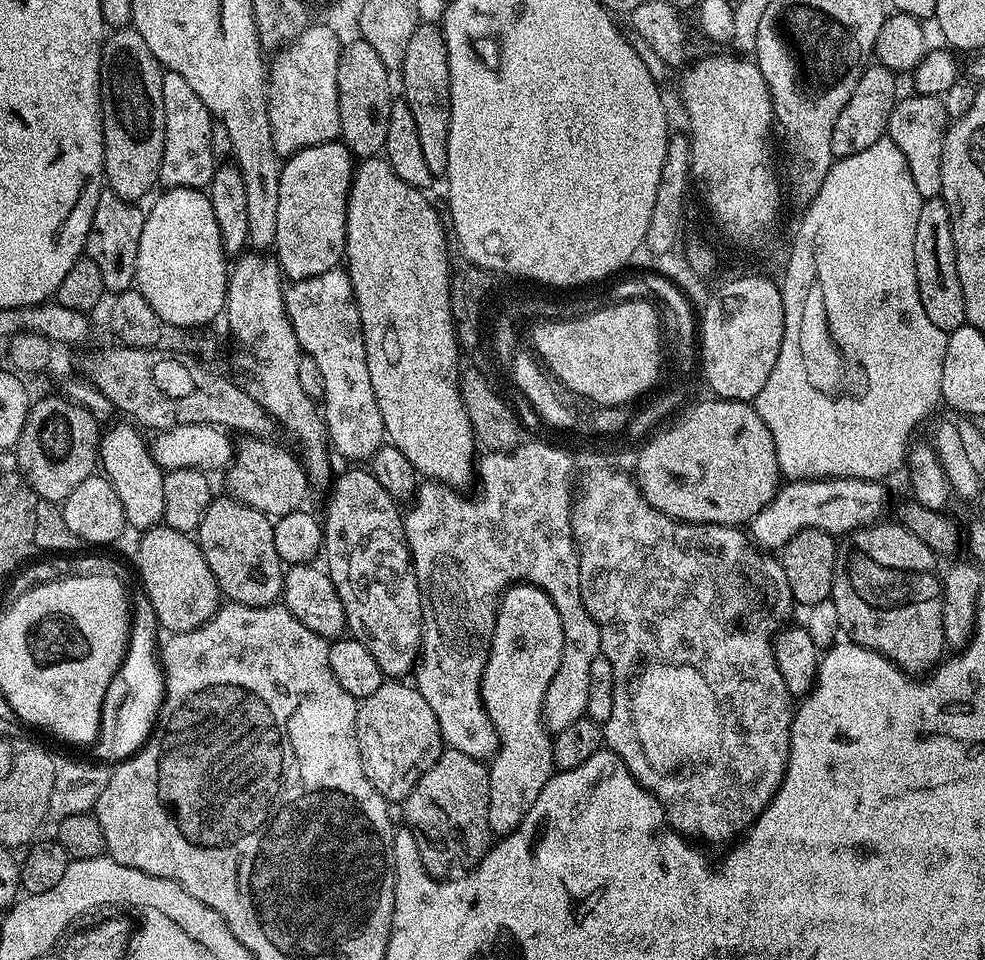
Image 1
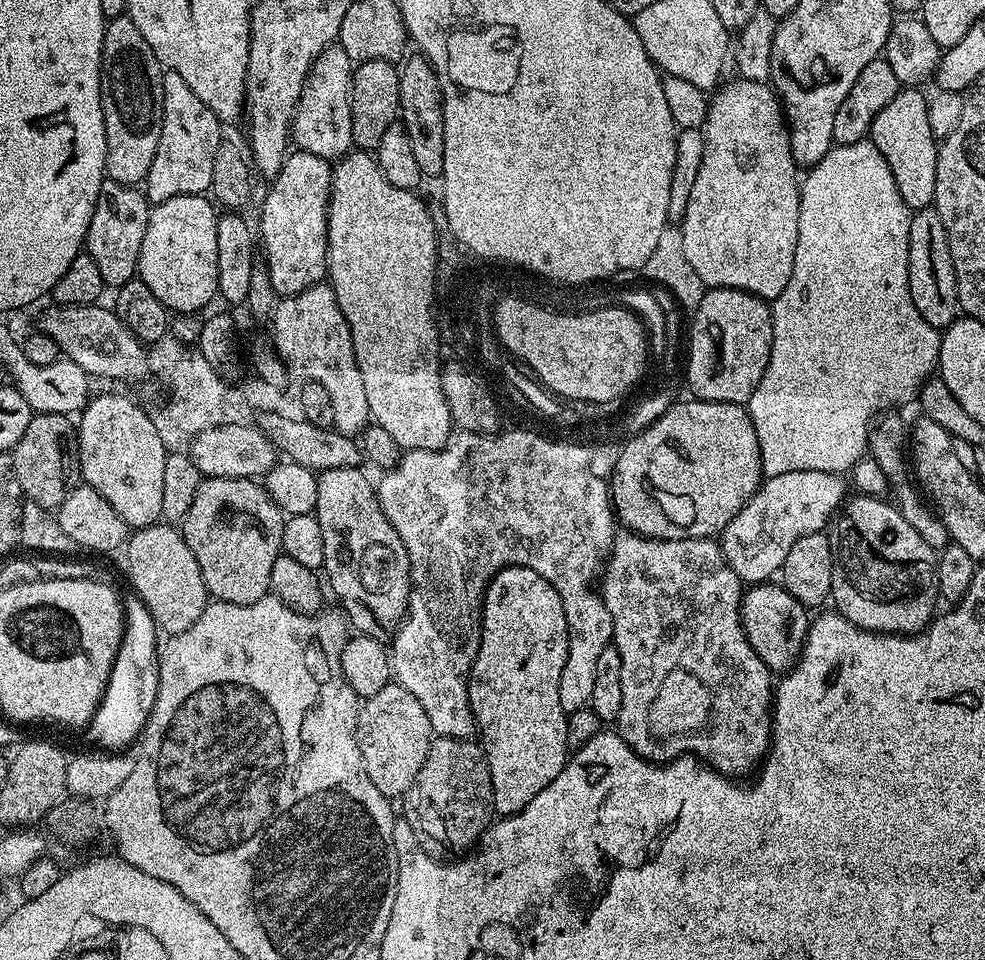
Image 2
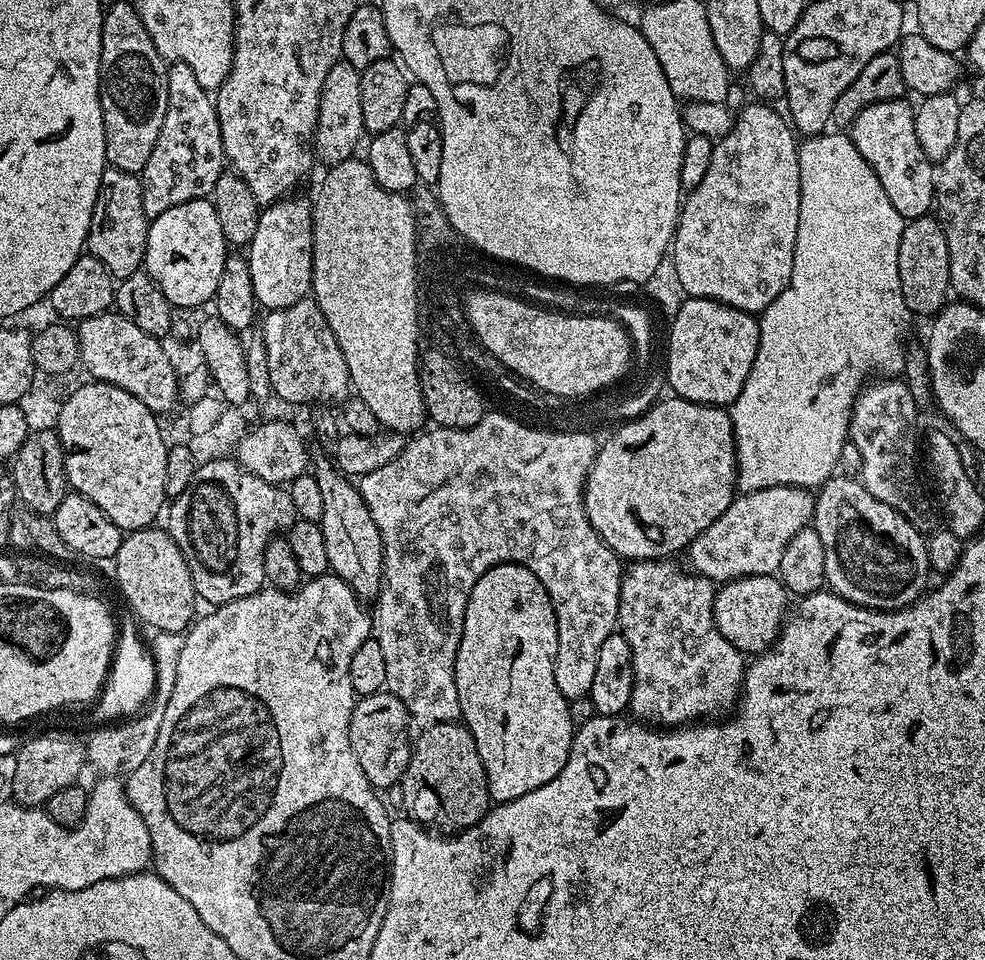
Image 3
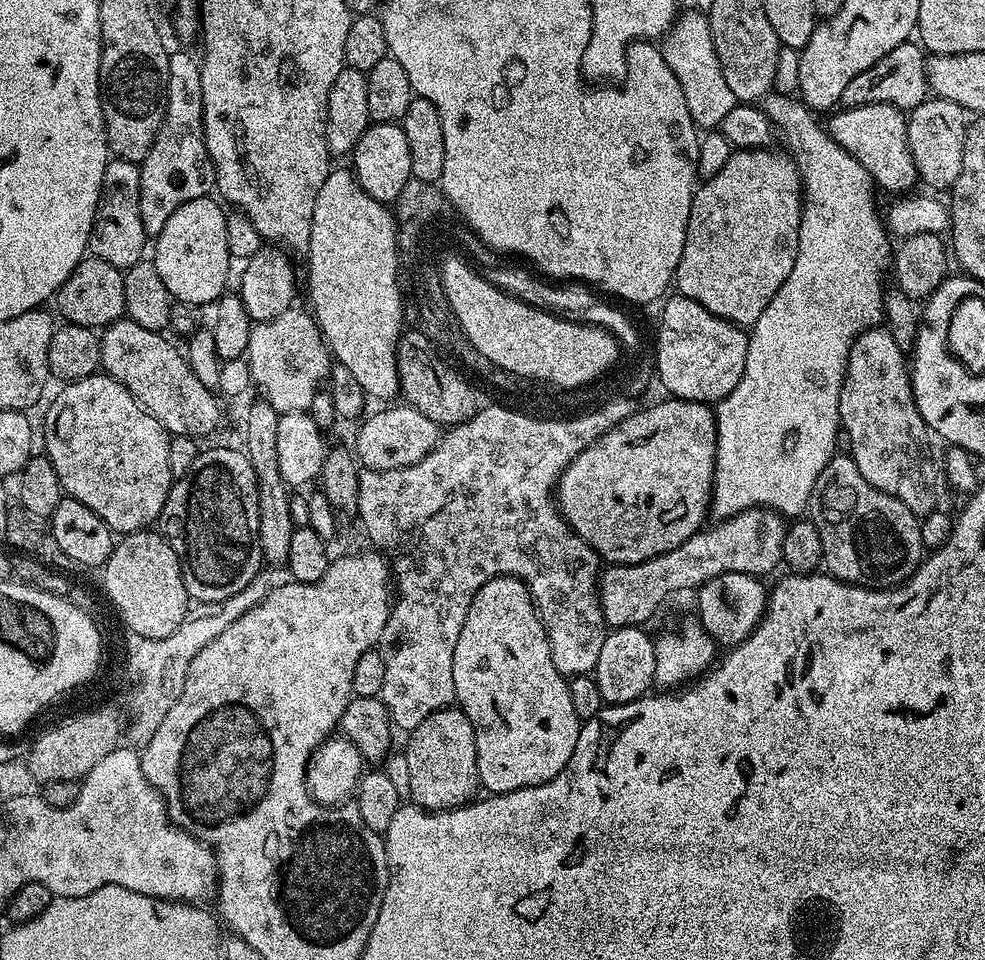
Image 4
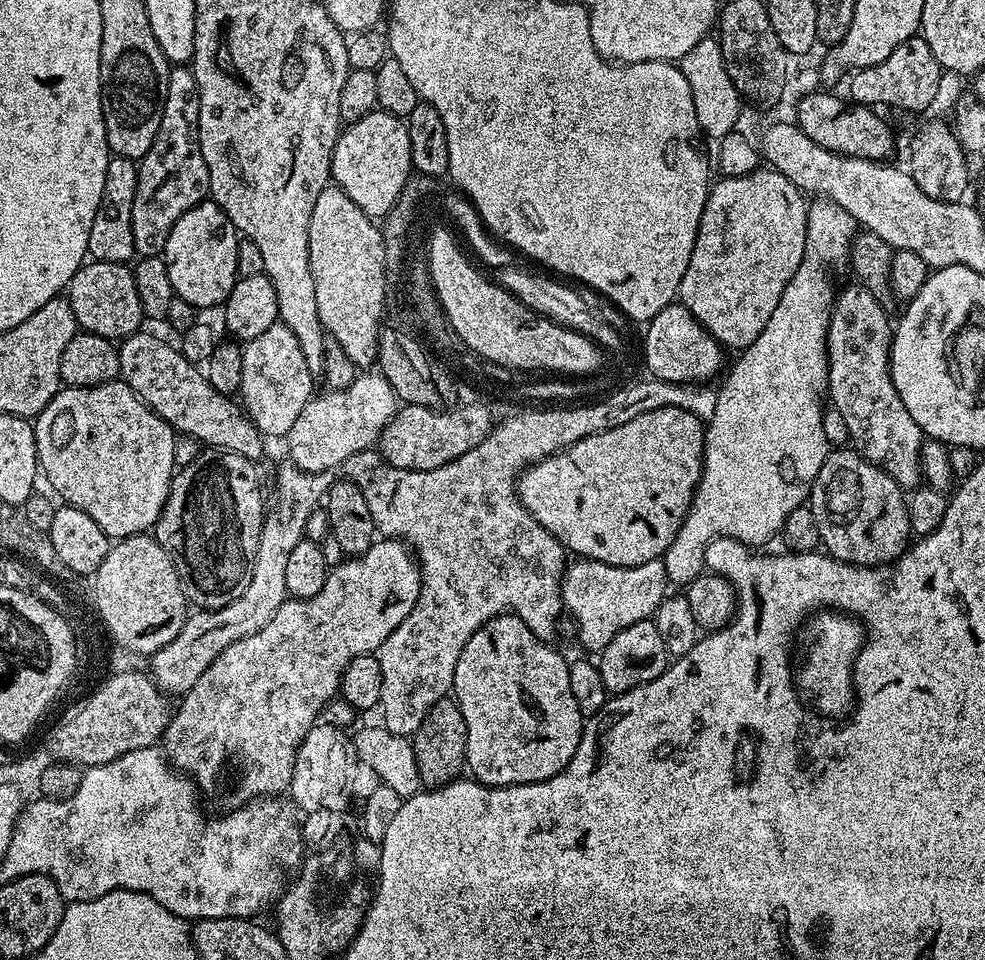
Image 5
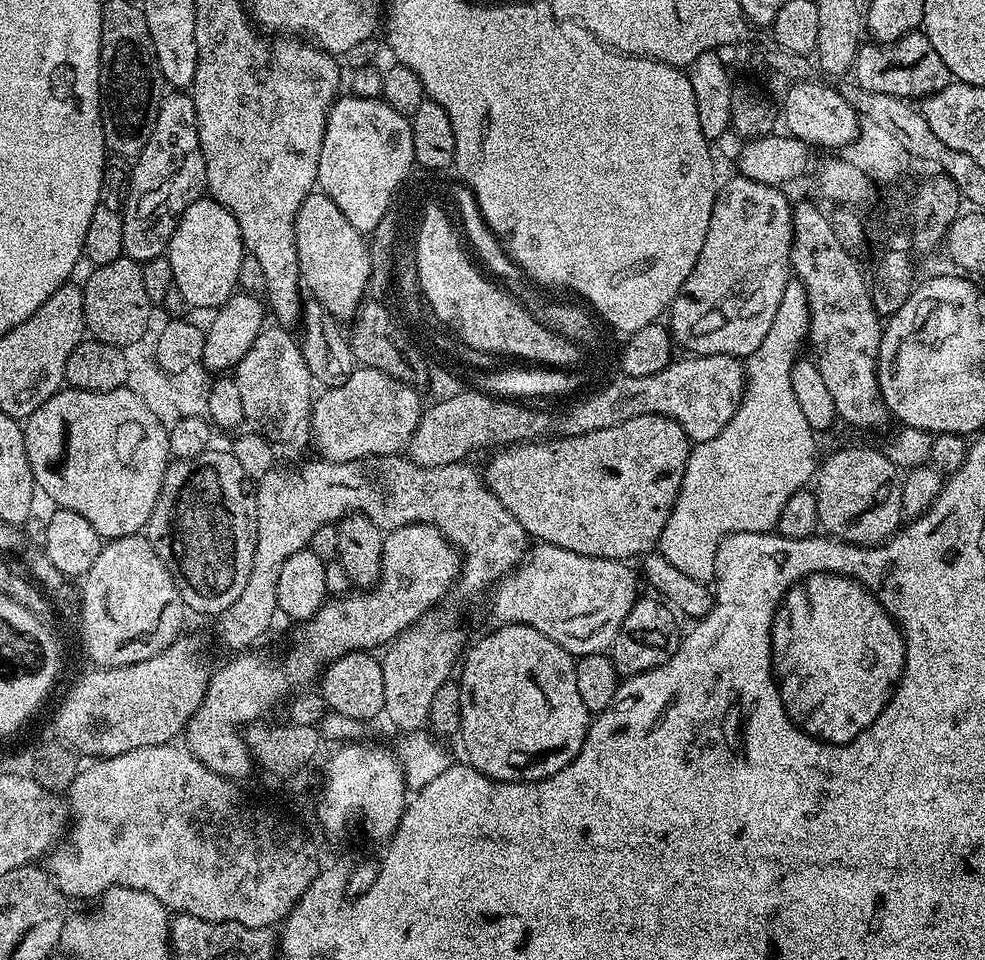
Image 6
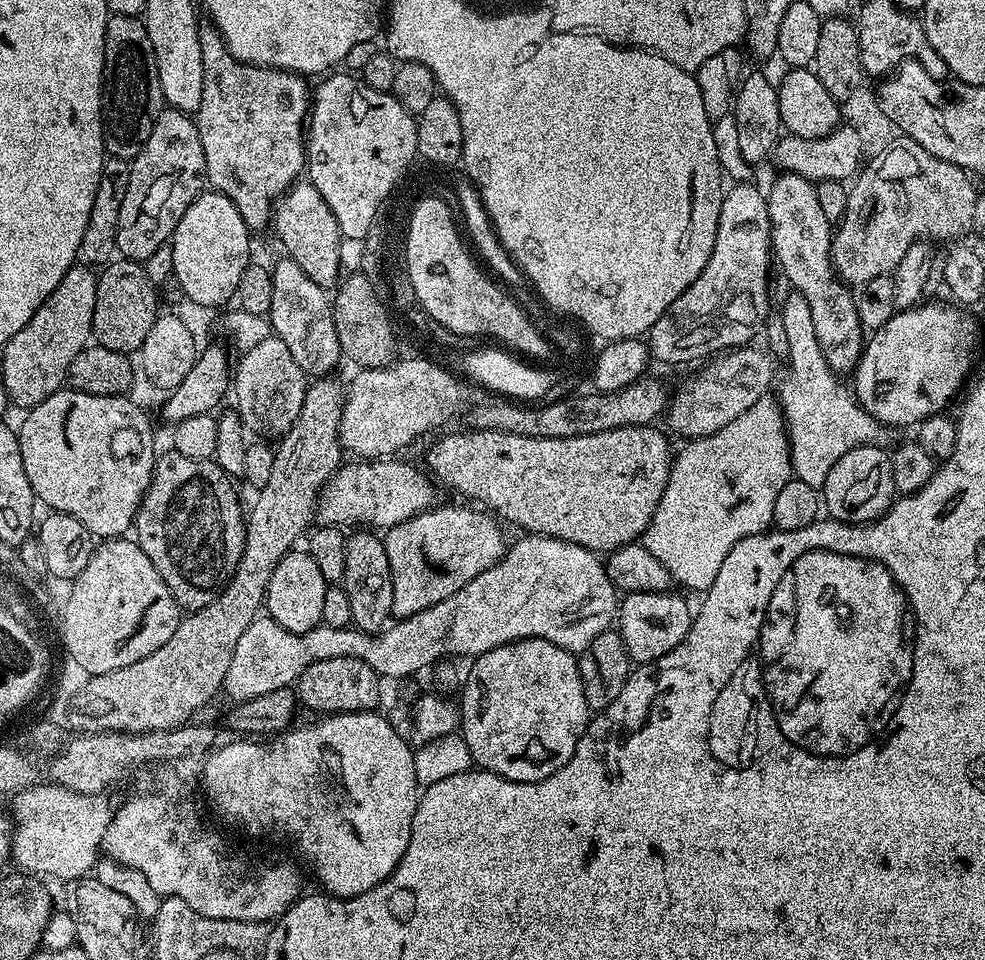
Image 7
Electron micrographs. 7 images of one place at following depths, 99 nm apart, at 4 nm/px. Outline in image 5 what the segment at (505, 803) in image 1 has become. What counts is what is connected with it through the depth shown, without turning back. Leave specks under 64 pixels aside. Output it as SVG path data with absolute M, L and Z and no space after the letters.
M511 614L487 620L462 646L458 666L454 666L451 695L466 722L467 771L481 784L492 788L537 784L557 776L570 758L574 758L586 717L581 714L578 702L574 702L574 694L570 694L569 661L563 660L552 647L551 643L537 638L526 622Z

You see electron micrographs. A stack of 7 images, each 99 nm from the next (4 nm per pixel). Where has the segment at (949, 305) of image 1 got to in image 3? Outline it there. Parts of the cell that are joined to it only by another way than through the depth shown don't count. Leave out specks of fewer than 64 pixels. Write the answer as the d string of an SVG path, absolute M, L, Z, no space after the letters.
M935 215L905 223L902 242L898 242L898 278L902 278L902 298L906 298L908 311L917 317L935 317L949 303L950 254L944 228Z

